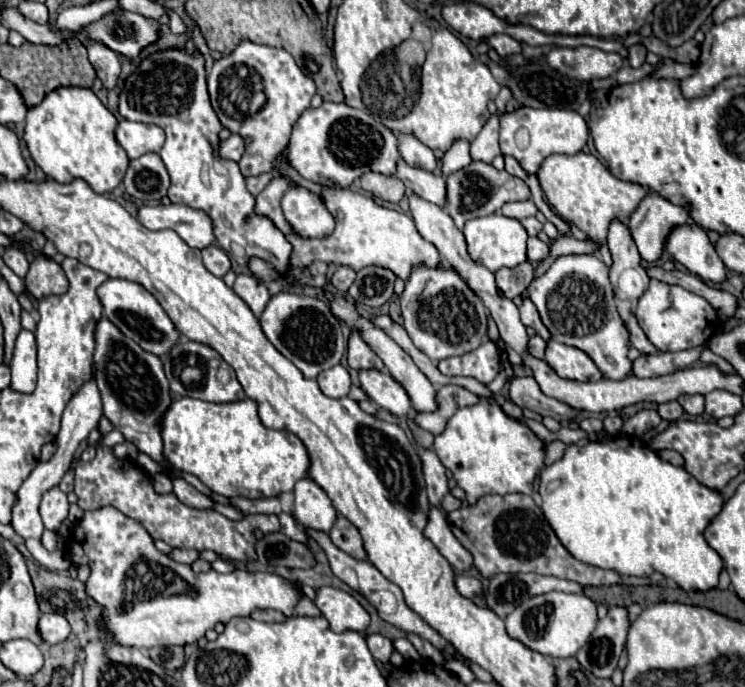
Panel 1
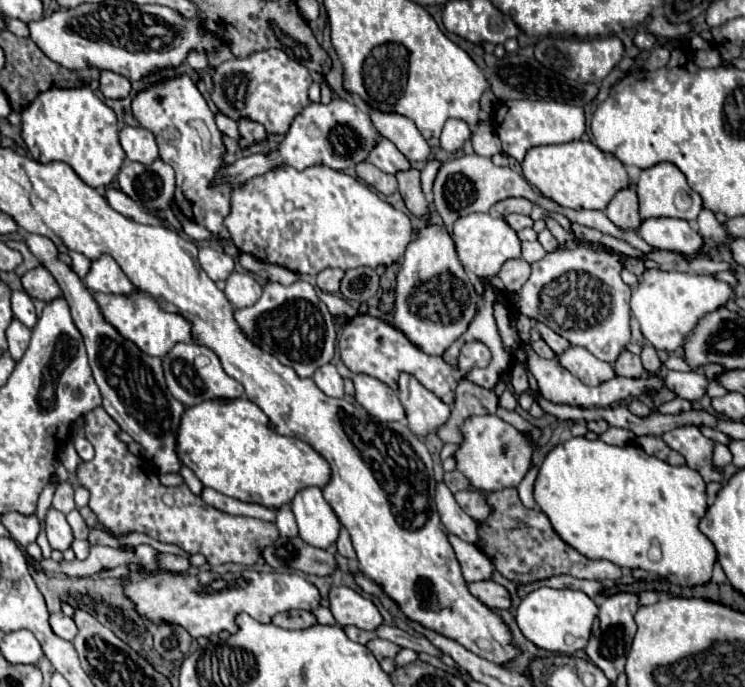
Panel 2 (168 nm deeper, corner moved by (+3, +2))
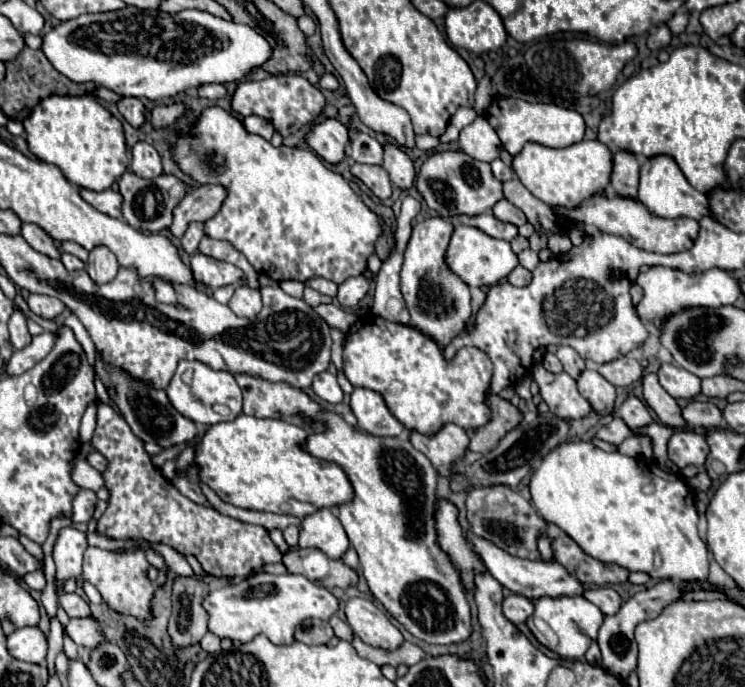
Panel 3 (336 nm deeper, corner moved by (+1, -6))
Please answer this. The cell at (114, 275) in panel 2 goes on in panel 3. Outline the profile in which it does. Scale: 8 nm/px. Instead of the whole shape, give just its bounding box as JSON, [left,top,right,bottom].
[87,247,119,283]

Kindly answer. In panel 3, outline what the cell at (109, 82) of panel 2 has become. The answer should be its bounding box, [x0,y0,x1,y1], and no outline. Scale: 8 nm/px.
[117,97,145,129]

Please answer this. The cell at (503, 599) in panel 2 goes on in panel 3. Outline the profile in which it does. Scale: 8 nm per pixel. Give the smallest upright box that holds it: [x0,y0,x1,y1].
[503,595,533,625]

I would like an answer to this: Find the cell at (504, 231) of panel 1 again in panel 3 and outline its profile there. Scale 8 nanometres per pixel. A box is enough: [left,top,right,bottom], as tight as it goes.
[445,223,519,287]

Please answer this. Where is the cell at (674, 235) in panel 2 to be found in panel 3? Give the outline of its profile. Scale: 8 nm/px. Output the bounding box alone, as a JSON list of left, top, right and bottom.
[553,195,699,253]

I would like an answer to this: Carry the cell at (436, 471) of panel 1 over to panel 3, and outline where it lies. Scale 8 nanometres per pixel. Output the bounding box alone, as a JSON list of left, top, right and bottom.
[469,535,583,599]

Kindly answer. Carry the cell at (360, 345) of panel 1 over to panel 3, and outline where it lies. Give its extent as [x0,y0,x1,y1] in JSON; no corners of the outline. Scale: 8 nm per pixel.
[343,313,493,435]

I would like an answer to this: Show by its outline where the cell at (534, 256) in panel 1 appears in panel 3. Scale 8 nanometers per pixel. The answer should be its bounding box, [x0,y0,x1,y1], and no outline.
[517,249,539,271]

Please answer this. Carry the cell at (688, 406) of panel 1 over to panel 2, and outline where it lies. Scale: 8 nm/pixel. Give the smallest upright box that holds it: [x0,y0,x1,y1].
[665,371,707,401]

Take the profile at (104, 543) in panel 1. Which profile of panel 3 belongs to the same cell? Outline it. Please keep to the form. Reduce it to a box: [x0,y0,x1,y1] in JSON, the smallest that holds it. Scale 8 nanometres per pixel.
[203,573,337,645]

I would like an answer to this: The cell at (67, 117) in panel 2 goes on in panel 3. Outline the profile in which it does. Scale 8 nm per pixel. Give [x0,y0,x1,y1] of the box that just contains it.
[23,95,129,191]

